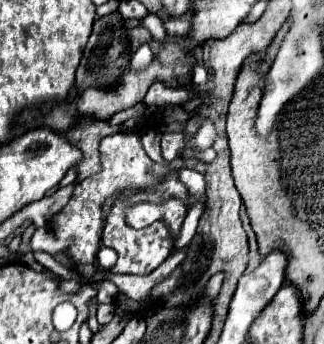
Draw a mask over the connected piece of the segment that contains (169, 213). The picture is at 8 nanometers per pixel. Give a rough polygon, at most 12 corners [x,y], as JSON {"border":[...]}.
{"border":[[167,199],[159,207],[159,219],[169,225],[173,241],[179,237],[187,205]]}

